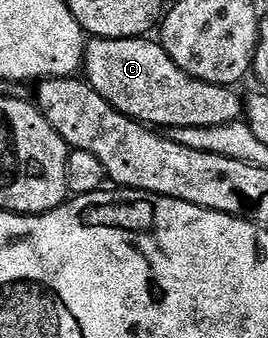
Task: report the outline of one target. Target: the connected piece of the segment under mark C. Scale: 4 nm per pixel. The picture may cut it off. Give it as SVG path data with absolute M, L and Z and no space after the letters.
M92 38L87 41L84 50L83 75L87 84L98 92L121 114L142 125L151 126L156 130L167 130L170 128L181 128L182 126L222 126L242 116L242 96L231 87L223 84L211 84L202 82L186 70L182 70L166 54L166 50L155 39L137 38L134 40L101 40Z

